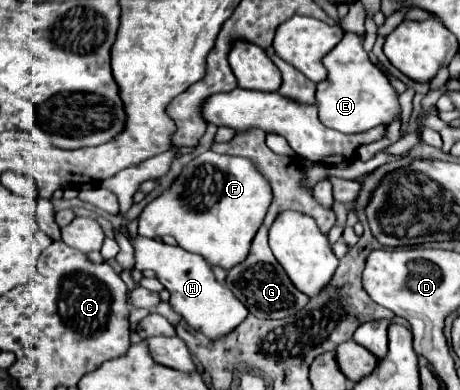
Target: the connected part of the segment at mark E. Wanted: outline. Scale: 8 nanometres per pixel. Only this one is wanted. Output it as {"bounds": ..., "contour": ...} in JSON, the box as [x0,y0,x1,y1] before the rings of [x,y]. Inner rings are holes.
{"bounds":[316,33,400,133],"contour":[[[346,33],[342,43],[332,49],[322,61],[328,69],[328,77],[316,87],[316,103],[320,109],[320,121],[340,133],[364,133],[380,123],[390,125],[400,115],[398,93],[386,79],[386,75],[370,61],[364,51],[364,39],[356,33]]]}

